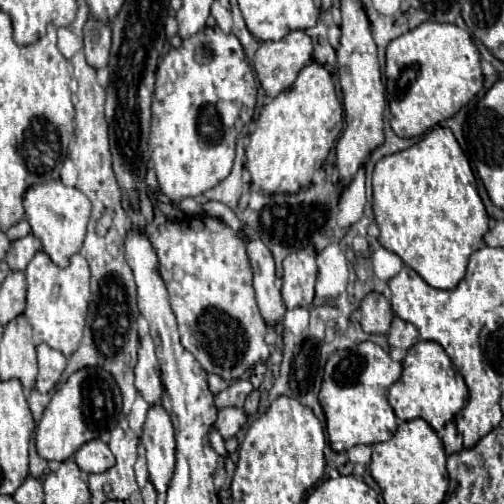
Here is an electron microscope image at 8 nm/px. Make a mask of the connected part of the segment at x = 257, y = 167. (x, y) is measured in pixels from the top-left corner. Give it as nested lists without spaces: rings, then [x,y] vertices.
[[[316,61],[302,67],[298,79],[292,87],[284,89],[278,97],[274,97],[256,119],[256,131],[250,135],[250,143],[246,147],[246,169],[250,171],[252,183],[258,185],[266,193],[294,193],[300,187],[312,181],[314,171],[328,157],[334,141],[338,139],[344,127],[344,109],[336,95],[336,87],[332,83],[332,75]]]

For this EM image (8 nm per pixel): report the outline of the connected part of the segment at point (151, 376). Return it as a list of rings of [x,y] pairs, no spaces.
[[[144,335],[140,339],[140,349],[138,349],[138,363],[136,363],[136,389],[148,401],[148,405],[160,403],[162,397],[162,379],[160,379],[160,369],[158,369],[158,359],[154,355],[154,343],[150,335]]]

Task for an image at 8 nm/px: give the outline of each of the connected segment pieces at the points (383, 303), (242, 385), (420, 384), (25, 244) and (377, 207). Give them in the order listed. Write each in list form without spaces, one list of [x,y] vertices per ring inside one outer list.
[[[368,293],[360,305],[360,323],[366,333],[388,333],[394,319],[392,305],[382,293]]]
[[[238,379],[228,389],[224,389],[222,393],[218,393],[214,397],[214,403],[216,403],[218,409],[222,409],[222,407],[238,407],[238,409],[242,409],[244,407],[244,399],[246,399],[246,395],[252,389],[254,387],[252,387],[252,383],[248,379]]]
[[[418,341],[414,347],[410,347],[402,367],[402,377],[390,387],[388,393],[388,401],[394,413],[402,421],[422,417],[434,431],[440,431],[466,405],[468,387],[462,375],[454,369],[450,357],[436,341]]]
[[[28,233],[22,239],[16,239],[10,243],[10,249],[6,253],[6,263],[12,271],[24,271],[28,261],[34,257],[36,251],[40,251],[42,245],[38,241],[38,237],[34,237],[32,233]]]
[[[434,127],[422,141],[410,149],[386,155],[376,163],[374,177],[374,217],[380,229],[378,241],[394,251],[408,267],[412,267],[430,287],[454,289],[466,273],[468,257],[482,247],[488,231],[488,213],[476,189],[476,177],[448,127]]]

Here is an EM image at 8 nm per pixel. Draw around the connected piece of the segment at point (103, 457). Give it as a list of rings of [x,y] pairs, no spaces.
[[[92,439],[76,451],[74,461],[86,473],[102,473],[114,465],[114,455],[102,439]]]

